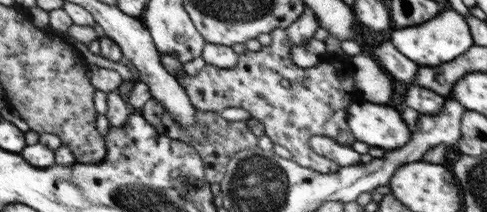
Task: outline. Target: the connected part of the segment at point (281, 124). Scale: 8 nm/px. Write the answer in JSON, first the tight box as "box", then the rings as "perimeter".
{"box":[177,28,360,173],"perimeter":[[[277,28],[269,34],[271,44],[262,46],[257,52],[246,50],[241,53],[236,67],[220,69],[213,64],[205,64],[199,75],[185,75],[178,77],[177,81],[197,110],[220,113],[229,107],[243,108],[252,119],[263,124],[265,135],[274,144],[283,145],[291,152],[291,160],[295,163],[319,173],[335,173],[340,165],[315,153],[309,139],[313,135],[323,135],[351,147],[357,138],[349,127],[348,109],[360,99],[360,95],[353,89],[345,89],[349,83],[345,85],[341,81],[341,69],[337,69],[337,73],[319,73],[319,67],[298,67],[291,60],[294,45],[286,30]]]}

